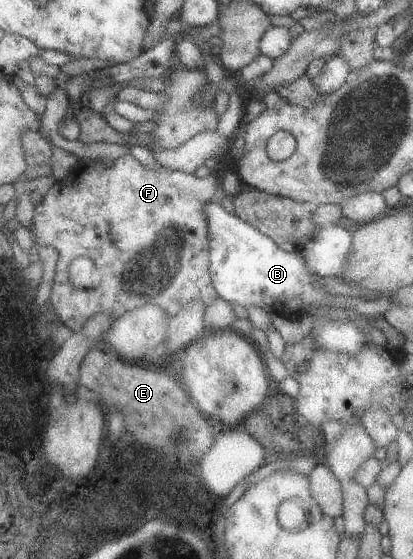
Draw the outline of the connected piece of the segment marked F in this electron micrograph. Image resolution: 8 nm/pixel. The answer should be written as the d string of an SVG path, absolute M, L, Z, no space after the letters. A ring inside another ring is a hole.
M129 152L119 159L108 159L107 162L104 159L87 161L83 166L76 169L70 179L62 182L53 181L49 186L46 193L43 194L43 201L39 205L35 206L32 217L32 228L35 231L34 241L39 245L51 245L53 249L57 249L57 263L55 265L55 275L53 277L53 285L51 288L50 298L53 305L52 310L59 317L62 325L66 327L67 333L80 332L87 320L93 317L95 314L112 314L115 317L125 315L126 311L133 311L133 308L145 304L155 304L167 311L170 319L183 310L183 307L193 301L193 299L199 299L202 307L207 308L218 297L215 289L212 287L209 272L209 227L207 227L207 217L205 217L205 205L207 203L213 203L216 199L219 185L222 182L219 181L216 172L212 172L207 177L196 177L194 174L187 174L178 170L166 170L165 168L159 168L158 170L152 170L147 166L142 165L139 160L136 160ZM77 258L89 258L95 263L97 271L100 273L100 279L97 282L97 287L91 287L91 289L79 290L77 286L73 285L70 280L68 269L71 265L71 261Z

